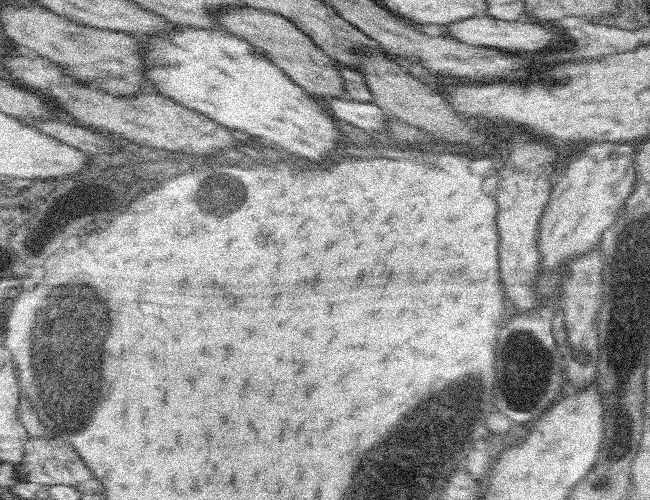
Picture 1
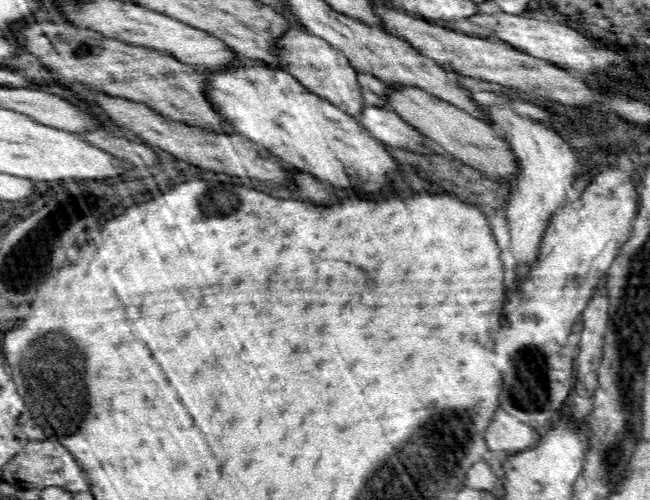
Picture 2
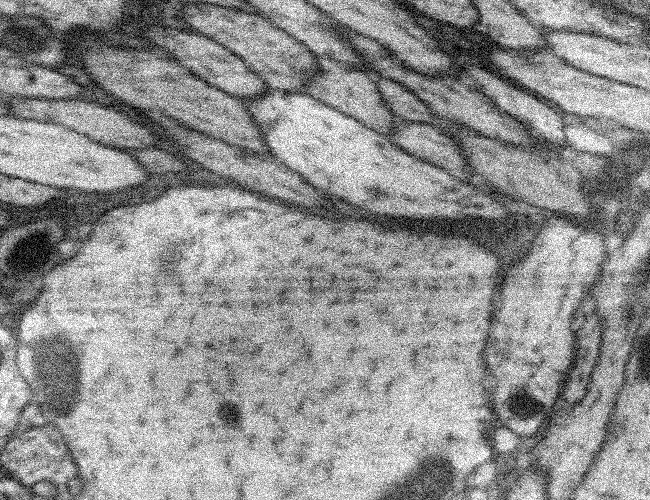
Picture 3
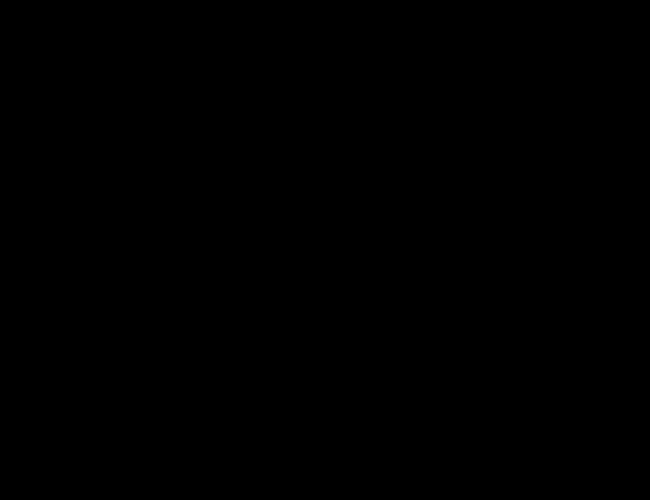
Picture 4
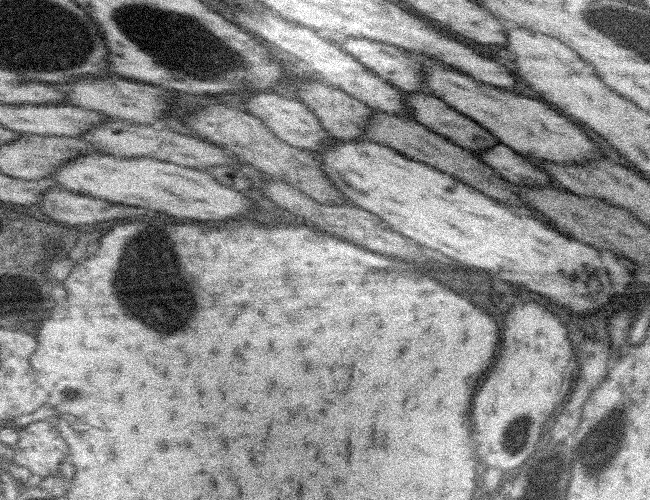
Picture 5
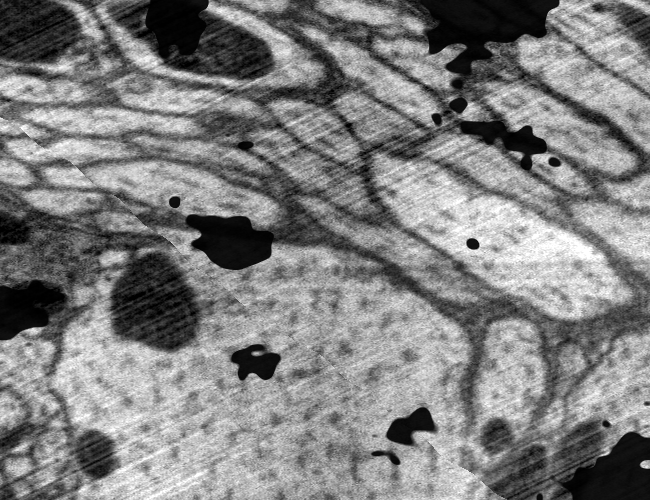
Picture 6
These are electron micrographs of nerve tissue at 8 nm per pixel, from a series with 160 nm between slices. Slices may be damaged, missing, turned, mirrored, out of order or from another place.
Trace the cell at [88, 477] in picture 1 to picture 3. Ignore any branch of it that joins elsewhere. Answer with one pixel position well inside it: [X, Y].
[36, 455]

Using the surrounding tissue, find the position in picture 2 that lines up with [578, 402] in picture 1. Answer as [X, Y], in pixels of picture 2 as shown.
[586, 399]

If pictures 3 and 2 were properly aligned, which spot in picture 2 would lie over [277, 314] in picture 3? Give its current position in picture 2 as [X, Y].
[278, 315]

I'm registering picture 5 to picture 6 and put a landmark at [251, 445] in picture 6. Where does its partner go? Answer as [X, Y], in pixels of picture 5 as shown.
[240, 431]

